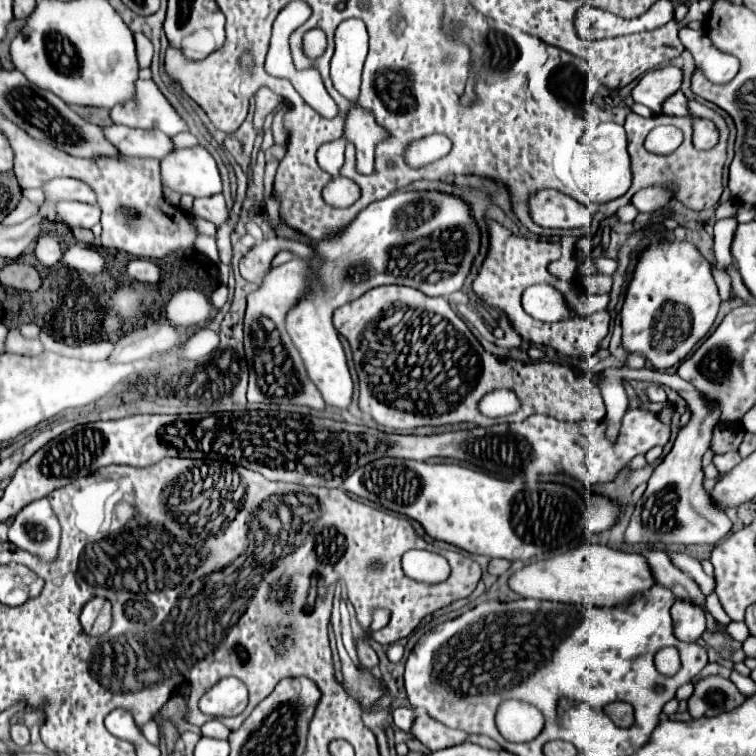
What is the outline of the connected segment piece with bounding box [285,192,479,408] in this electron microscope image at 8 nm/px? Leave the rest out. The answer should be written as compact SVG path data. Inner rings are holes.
M397 192L363 208L345 230L309 246L319 256L319 262L313 264L319 284L309 288L287 312L285 326L323 400L329 406L347 408L353 396L353 380L331 320L333 312L383 284L403 284L443 298L461 290L479 252L479 228L469 214L469 206L455 196Z

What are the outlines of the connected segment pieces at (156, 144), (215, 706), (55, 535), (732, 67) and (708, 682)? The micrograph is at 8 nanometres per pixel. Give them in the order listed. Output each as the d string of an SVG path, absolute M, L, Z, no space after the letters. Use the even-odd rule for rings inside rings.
M119 124L103 128L105 138L125 156L147 156L161 160L173 150L171 138L157 130L137 130Z
M223 678L209 688L201 700L199 710L207 716L237 716L247 706L247 686L237 678Z
M41 498L25 506L9 528L9 542L27 550L41 562L57 560L61 540L61 526L53 514L49 500Z
M683 28L679 36L683 46L693 54L697 68L703 72L703 76L707 76L707 80L711 80L713 84L725 84L735 78L735 74L739 72L739 60L713 48L703 30L695 32L691 28Z
M707 676L695 682L695 692L689 698L689 714L693 718L717 716L745 702L737 686L723 676Z

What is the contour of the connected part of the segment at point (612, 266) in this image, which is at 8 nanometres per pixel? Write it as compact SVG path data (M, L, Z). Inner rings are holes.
M601 256L601 258L595 260L595 266L597 266L597 270L599 270L601 274L605 274L605 276L613 276L615 270L617 270L617 260L611 260L611 258Z

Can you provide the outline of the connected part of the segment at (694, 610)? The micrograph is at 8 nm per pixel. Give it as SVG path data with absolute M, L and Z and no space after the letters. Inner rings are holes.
M675 600L671 606L673 630L675 636L683 642L695 642L705 632L705 610L697 608L697 604L689 604L687 600Z

